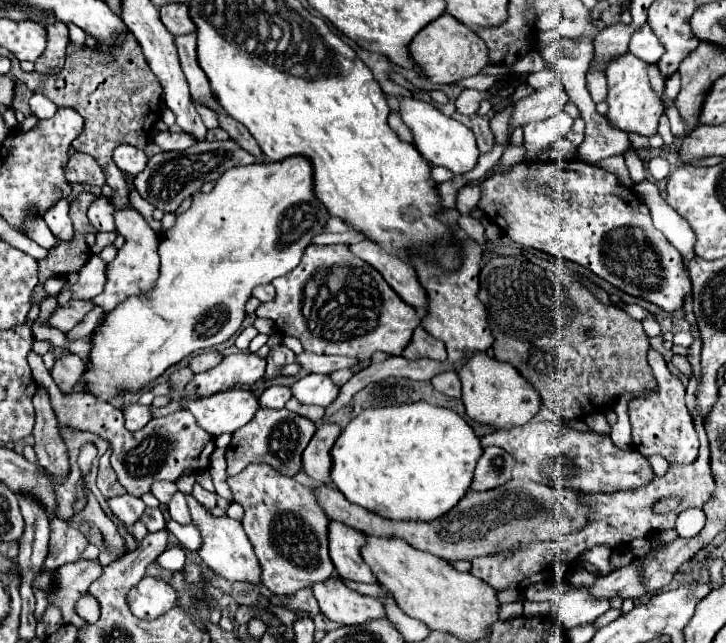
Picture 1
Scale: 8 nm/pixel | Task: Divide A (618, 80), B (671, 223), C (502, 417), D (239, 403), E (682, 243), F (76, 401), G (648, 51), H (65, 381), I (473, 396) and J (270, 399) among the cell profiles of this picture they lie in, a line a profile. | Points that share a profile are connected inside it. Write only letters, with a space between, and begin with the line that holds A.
A
B E
C I
D
F
G
H
J

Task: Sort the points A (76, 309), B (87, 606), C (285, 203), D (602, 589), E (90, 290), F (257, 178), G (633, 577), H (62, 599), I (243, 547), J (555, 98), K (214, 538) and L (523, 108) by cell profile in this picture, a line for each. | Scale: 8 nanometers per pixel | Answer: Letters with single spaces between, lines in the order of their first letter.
A
B
C F
D G
E
H
I K
J L

